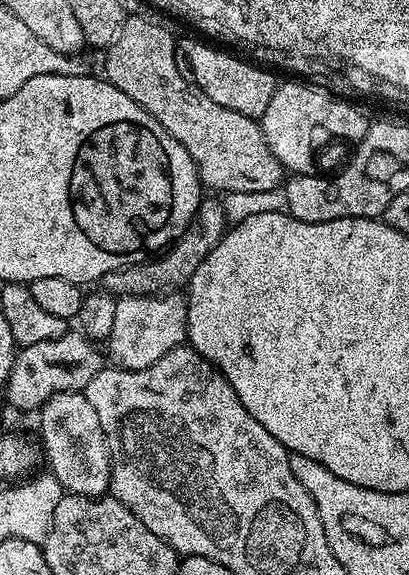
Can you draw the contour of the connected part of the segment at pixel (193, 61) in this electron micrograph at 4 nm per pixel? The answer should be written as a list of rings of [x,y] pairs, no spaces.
[[[181,36],[176,42],[176,62],[178,71],[182,71],[182,75],[210,99],[214,99],[218,107],[230,107],[230,111],[238,111],[238,115],[259,119],[266,115],[266,107],[270,104],[270,99],[274,99],[278,84],[274,74],[267,73],[224,49],[215,49],[204,41]]]

